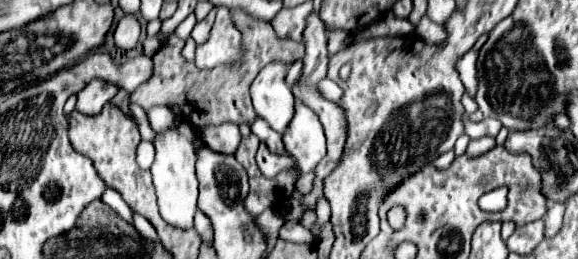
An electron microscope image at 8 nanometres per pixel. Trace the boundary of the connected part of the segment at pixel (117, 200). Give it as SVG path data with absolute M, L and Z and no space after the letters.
M107 189L105 191L105 195L101 197L101 201L103 203L107 203L113 211L117 211L119 213L119 217L123 217L127 223L133 223L133 217L131 217L131 209L127 207L127 203L123 201L123 197L117 193L117 191L113 191L113 189Z

